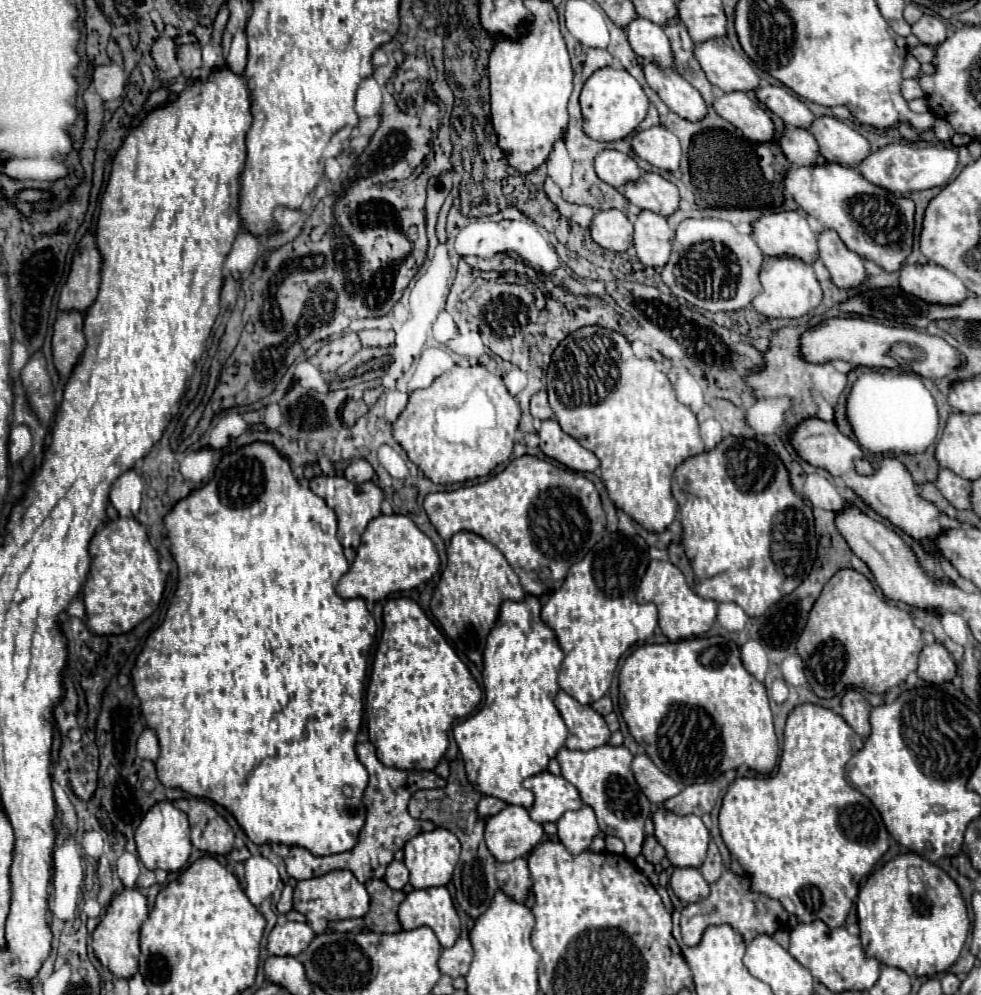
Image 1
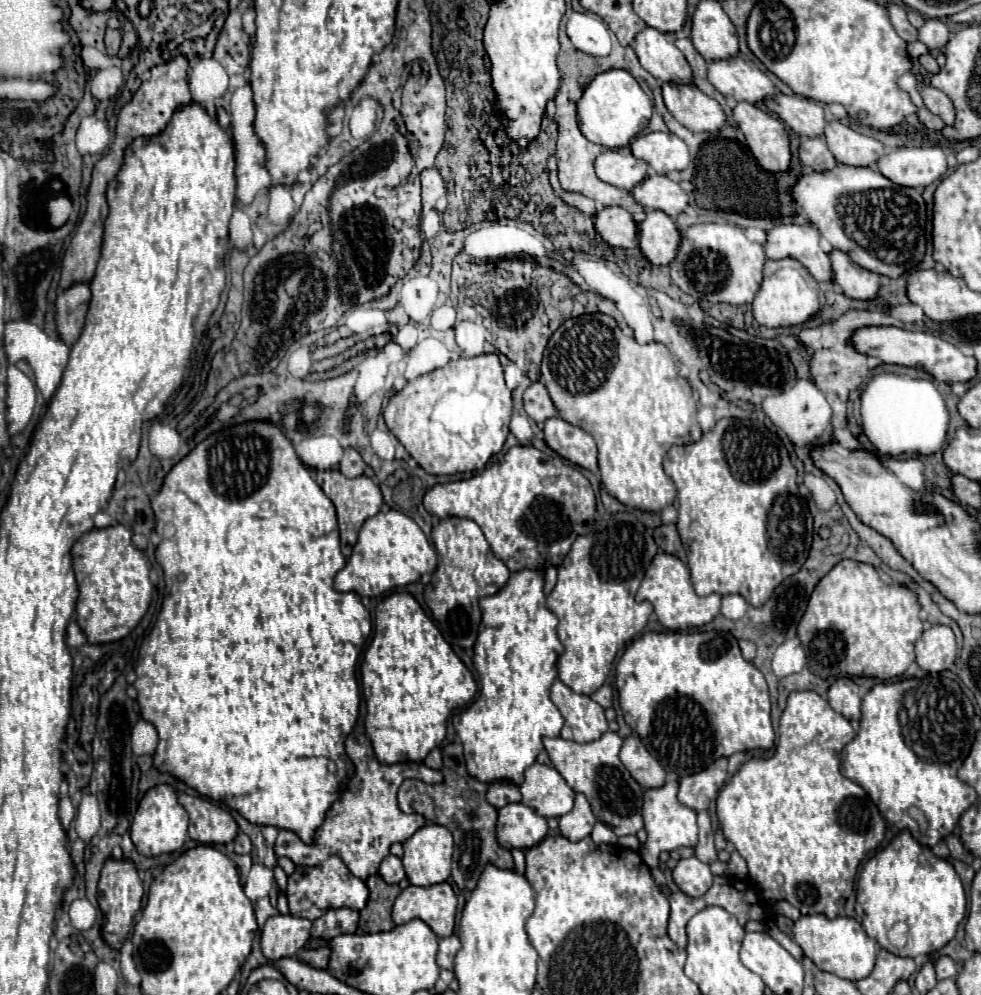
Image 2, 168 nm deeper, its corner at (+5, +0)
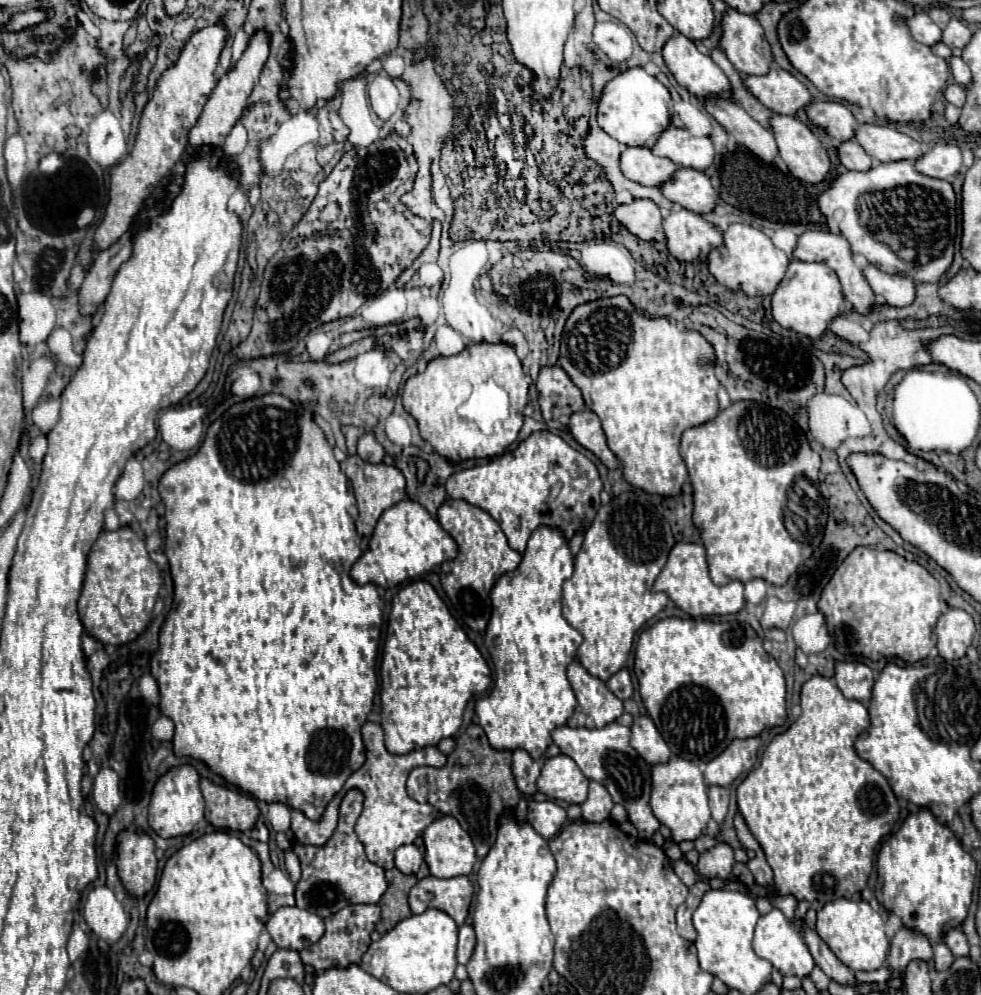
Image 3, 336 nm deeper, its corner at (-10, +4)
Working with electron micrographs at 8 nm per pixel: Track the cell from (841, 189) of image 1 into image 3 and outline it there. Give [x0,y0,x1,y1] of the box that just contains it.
[817,160,957,282]

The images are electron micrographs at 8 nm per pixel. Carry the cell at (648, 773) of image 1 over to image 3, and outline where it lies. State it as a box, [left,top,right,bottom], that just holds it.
[631,716,671,764]

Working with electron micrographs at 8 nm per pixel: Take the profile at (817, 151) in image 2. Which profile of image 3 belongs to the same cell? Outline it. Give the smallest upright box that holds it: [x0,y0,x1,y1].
[837,140,873,170]

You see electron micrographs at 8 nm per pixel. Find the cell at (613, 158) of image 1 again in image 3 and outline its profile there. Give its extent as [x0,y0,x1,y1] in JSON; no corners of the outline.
[619,148,677,186]

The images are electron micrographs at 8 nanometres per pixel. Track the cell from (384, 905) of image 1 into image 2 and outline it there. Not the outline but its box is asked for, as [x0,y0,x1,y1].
[360,874,400,934]

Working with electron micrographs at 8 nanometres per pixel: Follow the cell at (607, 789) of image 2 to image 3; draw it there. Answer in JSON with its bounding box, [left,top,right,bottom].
[551,722,659,838]

